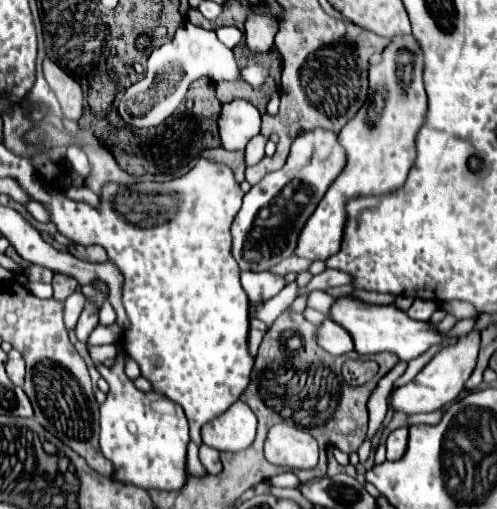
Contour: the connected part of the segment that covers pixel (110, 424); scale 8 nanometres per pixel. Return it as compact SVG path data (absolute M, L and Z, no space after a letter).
M119 357L115 367L97 367L101 377L109 383L107 401L101 405L101 451L103 455L115 465L115 479L123 483L133 483L143 489L167 489L177 491L185 481L185 469L187 469L187 443L189 443L189 425L187 417L183 413L183 407L171 399L167 399L161 393L141 393L133 381L123 371L123 359Z

